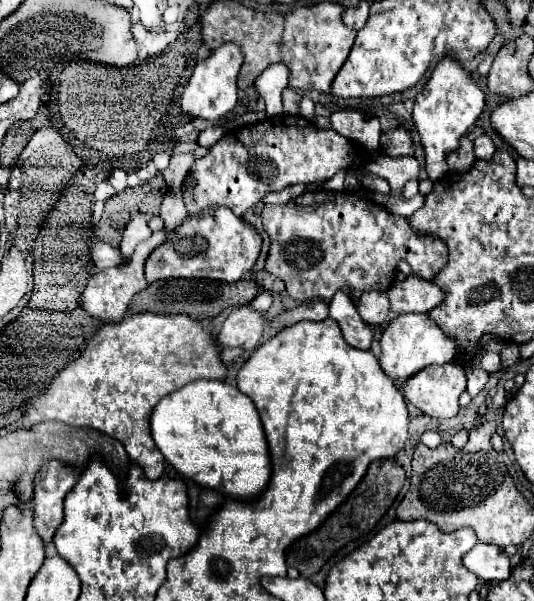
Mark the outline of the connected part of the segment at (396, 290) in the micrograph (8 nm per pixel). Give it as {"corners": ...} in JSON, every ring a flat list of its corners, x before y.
{"corners":[[408,276,388,290,388,298,396,314,430,312,444,300,444,292,434,282,422,280,420,276]]}

